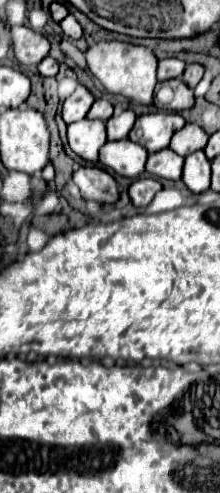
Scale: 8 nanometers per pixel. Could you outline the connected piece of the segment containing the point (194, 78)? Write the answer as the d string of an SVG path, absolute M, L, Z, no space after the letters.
M188 64L182 78L184 78L184 82L190 88L196 88L196 84L202 80L202 74L204 74L204 66L200 66L200 64Z

